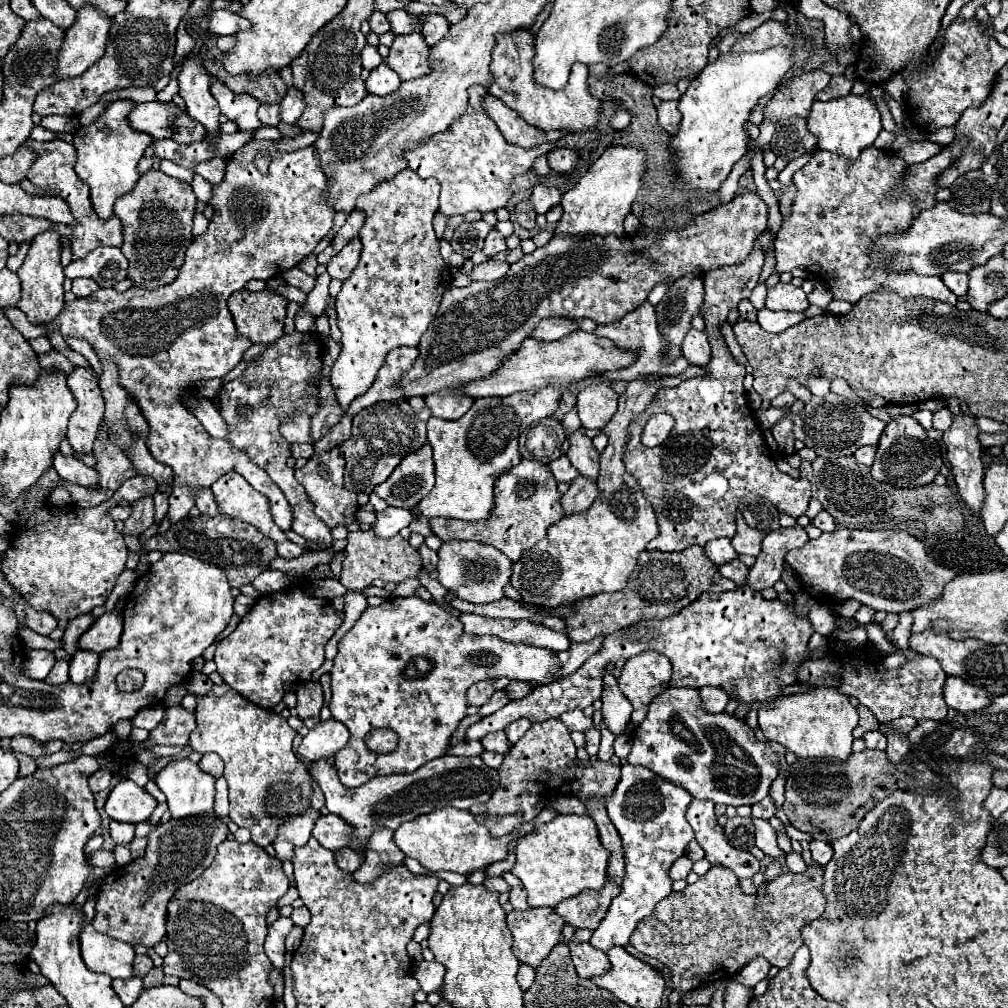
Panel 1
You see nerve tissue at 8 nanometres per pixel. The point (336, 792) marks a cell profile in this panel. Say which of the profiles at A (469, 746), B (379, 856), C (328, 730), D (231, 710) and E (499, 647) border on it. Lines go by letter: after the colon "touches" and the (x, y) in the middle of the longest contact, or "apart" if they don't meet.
A: touches (462, 756)
B: touches (373, 833)
C: touches (316, 760)
D: touches (308, 771)
E: touches (382, 776)

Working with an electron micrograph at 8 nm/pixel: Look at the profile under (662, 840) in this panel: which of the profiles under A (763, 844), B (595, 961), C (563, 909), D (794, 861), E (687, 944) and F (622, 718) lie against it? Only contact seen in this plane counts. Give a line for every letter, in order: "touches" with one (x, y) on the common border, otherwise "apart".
A: apart
B: touches (595, 947)
C: touches (608, 908)
D: apart
E: touches (647, 915)
F: apart

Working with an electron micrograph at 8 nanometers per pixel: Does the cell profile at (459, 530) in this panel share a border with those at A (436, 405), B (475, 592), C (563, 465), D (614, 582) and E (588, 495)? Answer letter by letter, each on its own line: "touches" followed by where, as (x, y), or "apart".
A: apart
B: touches (482, 543)
C: touches (552, 474)
D: touches (540, 540)
E: touches (561, 505)

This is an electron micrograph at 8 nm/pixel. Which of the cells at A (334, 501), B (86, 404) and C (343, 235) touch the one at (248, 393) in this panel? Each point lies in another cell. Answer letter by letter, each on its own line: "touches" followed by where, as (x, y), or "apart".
A: touches (310, 502)
B: apart
C: apart

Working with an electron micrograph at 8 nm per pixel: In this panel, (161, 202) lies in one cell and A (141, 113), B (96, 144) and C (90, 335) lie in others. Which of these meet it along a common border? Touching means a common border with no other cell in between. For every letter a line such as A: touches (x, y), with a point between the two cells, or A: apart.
A: apart
B: touches (125, 194)
C: touches (174, 278)

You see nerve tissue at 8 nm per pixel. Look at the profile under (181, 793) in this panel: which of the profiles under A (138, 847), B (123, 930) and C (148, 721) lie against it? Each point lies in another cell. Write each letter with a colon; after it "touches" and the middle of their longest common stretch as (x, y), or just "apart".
A: apart
B: touches (192, 815)
C: apart

